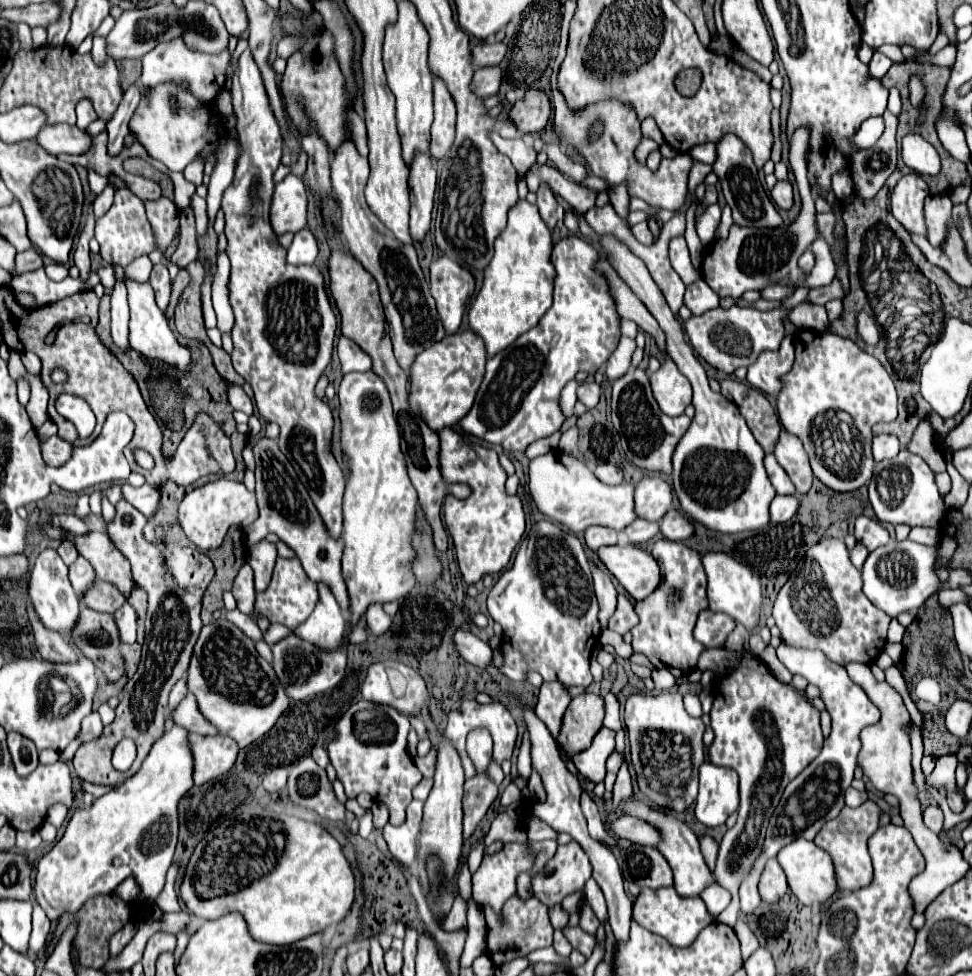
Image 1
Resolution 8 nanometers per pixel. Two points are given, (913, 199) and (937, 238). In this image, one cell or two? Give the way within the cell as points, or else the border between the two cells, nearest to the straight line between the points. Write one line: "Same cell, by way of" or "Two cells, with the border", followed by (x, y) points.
Two cells, with the border (924, 237), (925, 223), (923, 216), (923, 206), (924, 199), (929, 194)

